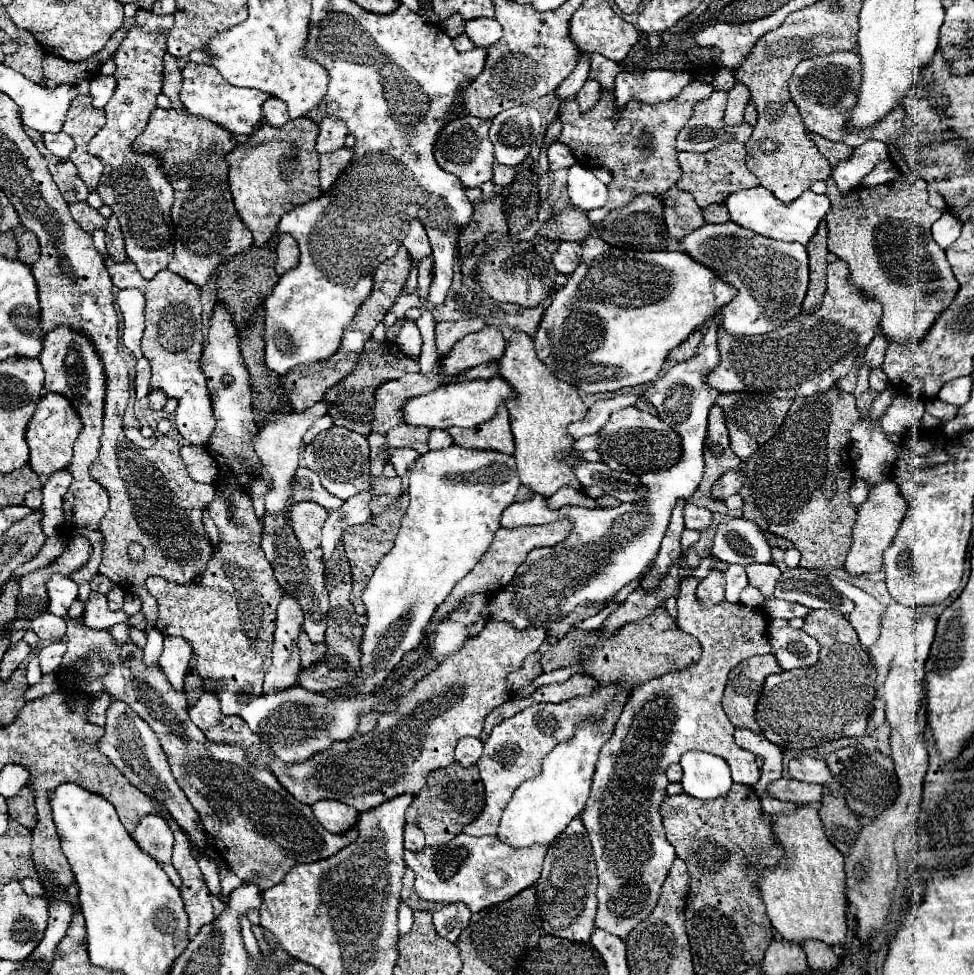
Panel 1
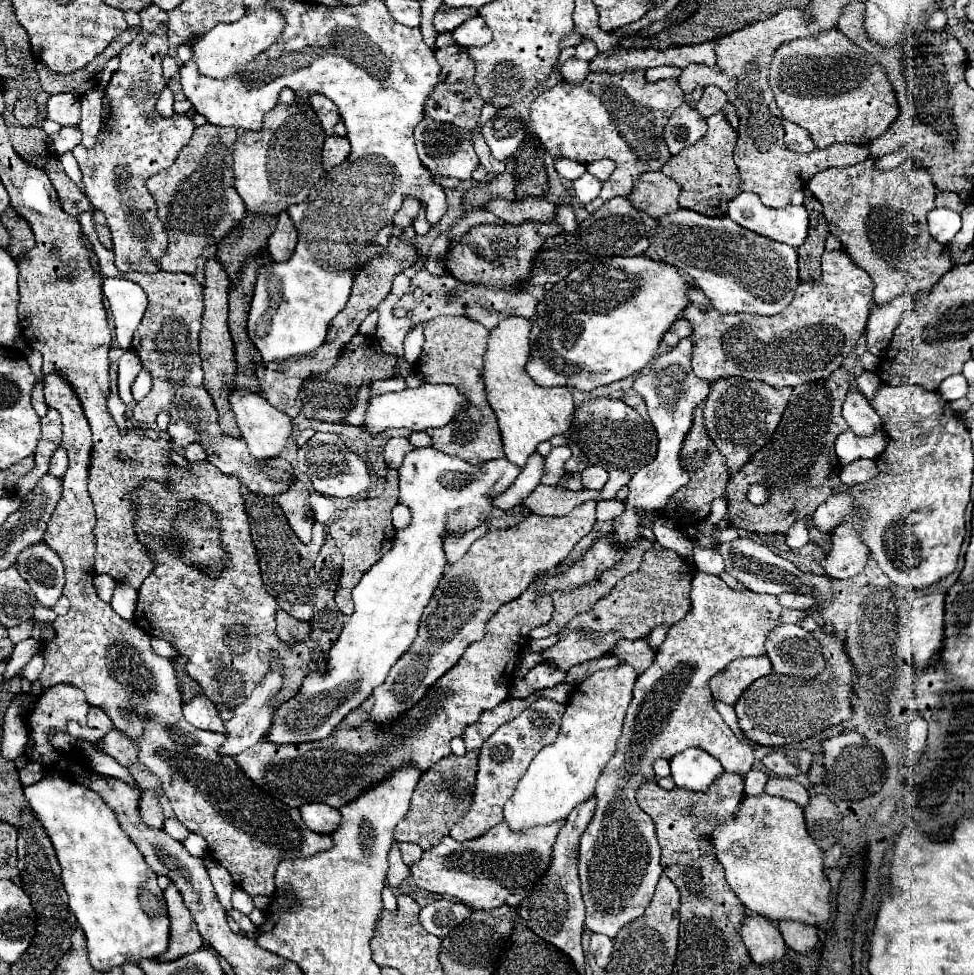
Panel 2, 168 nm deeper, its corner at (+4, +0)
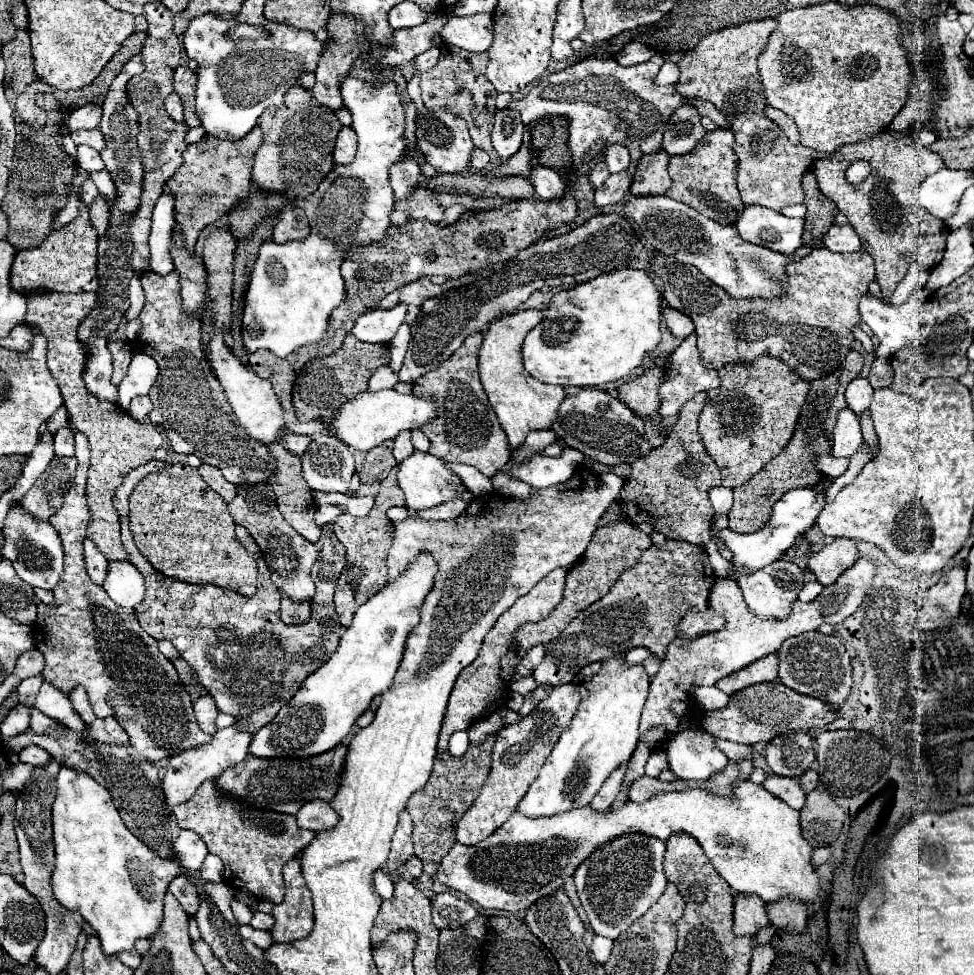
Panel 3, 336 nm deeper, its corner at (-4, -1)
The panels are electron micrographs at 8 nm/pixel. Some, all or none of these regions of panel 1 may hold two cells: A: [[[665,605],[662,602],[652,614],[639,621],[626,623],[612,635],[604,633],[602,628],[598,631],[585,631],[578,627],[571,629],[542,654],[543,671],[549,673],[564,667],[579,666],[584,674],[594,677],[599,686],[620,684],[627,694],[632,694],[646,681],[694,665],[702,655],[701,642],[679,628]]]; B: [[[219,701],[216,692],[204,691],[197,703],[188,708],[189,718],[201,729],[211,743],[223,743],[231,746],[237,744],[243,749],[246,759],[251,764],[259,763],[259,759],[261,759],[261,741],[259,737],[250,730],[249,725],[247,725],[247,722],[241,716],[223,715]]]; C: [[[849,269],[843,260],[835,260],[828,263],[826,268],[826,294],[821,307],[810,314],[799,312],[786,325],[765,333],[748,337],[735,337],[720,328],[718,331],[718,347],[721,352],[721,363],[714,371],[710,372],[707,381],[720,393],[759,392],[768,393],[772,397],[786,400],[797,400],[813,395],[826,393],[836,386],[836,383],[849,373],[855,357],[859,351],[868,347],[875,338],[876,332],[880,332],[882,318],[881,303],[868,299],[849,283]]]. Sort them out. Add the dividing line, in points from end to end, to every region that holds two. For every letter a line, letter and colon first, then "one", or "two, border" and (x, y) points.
A: one
B: one
C: one

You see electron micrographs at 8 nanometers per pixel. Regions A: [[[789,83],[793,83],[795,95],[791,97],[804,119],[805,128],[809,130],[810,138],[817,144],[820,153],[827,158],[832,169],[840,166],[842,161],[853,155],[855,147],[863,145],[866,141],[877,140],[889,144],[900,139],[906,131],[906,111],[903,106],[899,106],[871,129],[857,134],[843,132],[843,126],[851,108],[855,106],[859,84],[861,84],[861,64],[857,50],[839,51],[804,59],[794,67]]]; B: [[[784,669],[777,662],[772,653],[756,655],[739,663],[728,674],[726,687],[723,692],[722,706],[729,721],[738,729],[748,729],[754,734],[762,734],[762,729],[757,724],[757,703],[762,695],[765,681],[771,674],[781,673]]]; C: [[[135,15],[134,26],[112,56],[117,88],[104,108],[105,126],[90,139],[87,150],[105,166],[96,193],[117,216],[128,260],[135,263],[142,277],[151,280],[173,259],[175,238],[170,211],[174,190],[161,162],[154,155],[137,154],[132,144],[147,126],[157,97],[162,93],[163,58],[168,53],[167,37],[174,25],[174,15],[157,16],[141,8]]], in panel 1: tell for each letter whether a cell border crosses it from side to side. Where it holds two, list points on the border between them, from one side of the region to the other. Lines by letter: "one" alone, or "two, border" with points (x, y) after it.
A: two, border (810, 134), (817, 133), (833, 141), (846, 142), (854, 147)
B: one
C: one

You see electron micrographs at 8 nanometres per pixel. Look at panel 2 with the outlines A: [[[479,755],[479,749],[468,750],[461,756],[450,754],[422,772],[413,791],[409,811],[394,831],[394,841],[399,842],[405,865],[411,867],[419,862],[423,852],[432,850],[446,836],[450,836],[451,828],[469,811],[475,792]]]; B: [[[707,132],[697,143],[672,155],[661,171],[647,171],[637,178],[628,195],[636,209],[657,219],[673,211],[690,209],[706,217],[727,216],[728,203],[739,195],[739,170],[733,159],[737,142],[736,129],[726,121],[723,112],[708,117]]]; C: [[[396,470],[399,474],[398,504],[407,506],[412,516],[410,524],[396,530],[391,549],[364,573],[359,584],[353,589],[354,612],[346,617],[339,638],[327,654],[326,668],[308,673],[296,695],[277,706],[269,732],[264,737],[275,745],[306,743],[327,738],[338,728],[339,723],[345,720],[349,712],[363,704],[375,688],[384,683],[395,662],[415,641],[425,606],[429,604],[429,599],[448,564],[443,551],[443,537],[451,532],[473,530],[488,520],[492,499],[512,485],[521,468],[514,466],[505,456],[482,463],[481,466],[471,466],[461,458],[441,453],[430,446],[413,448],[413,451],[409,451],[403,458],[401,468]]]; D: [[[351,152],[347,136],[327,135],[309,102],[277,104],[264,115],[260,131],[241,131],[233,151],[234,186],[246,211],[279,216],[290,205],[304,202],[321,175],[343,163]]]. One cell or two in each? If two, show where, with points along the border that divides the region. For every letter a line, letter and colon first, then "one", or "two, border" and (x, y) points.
A: two, border (399, 843), (401, 841), (414, 842), (424, 851)
B: two, border (661, 171), (680, 186), (677, 200), (680, 207)
C: one
D: two, border (328, 135), (324, 139), (321, 150), (321, 165), (324, 171)

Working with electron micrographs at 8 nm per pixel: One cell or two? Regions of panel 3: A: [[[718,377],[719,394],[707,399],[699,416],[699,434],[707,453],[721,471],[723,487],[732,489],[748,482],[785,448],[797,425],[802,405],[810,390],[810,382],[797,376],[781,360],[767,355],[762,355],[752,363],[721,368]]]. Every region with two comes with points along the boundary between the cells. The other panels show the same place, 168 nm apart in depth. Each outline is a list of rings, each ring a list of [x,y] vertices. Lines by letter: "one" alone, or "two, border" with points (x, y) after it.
A: one

